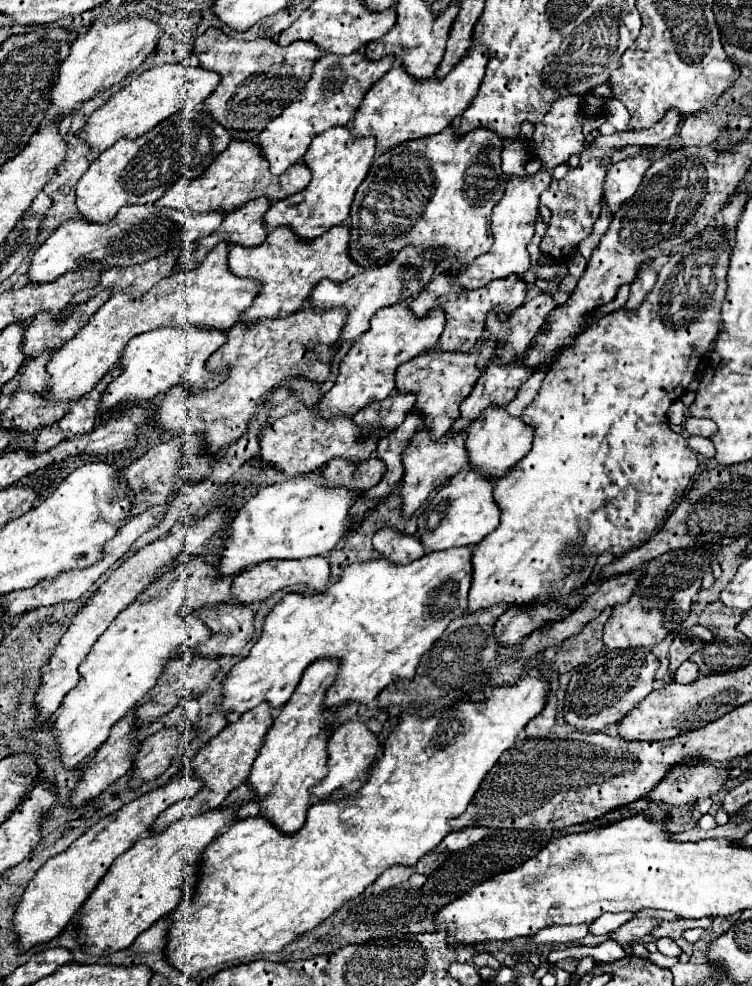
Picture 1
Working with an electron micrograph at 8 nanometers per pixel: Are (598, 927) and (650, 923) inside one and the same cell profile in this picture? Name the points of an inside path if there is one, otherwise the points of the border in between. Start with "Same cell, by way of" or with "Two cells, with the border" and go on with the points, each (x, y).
Two cells, with the border (609, 935), (612, 931), (615, 931), (617, 928), (619, 928), (619, 926), (622, 926), (625, 922), (631, 921), (634, 918)

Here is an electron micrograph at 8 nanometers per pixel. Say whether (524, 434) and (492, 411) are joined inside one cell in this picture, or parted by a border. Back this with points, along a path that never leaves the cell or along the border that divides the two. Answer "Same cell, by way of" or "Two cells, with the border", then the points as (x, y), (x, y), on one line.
Same cell, by way of (520, 440), (501, 433)

